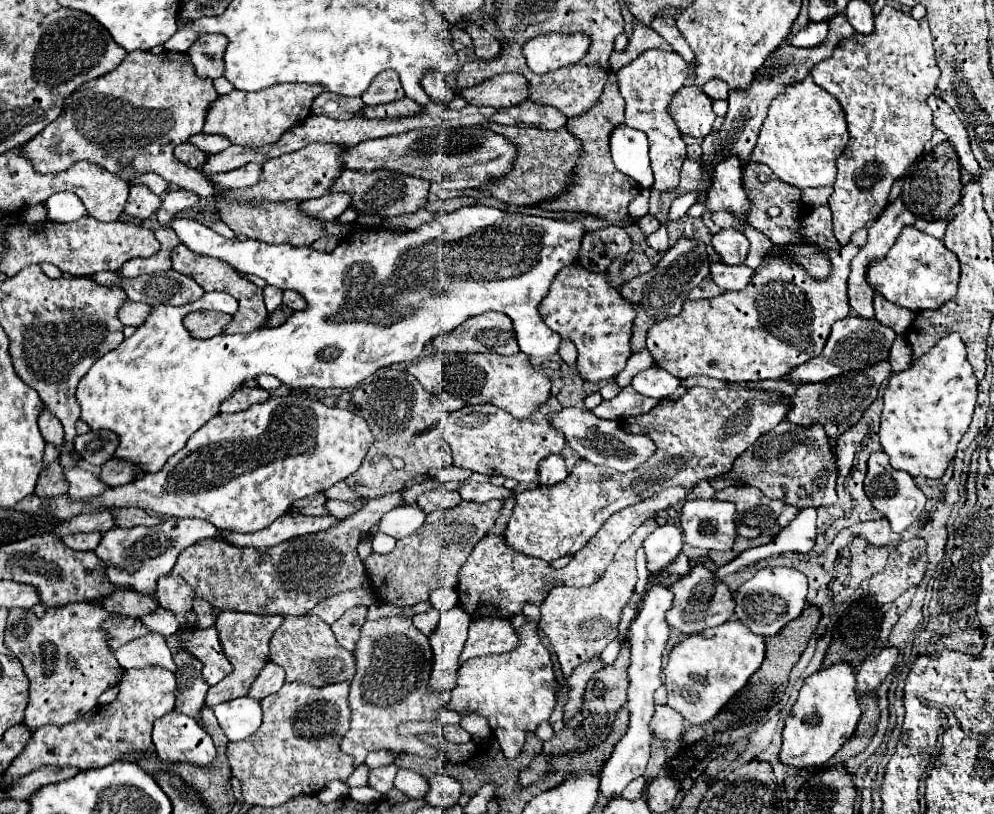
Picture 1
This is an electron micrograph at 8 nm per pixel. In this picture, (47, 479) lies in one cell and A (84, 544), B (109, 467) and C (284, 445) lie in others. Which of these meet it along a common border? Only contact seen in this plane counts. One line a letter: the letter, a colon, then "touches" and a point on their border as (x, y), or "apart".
A: apart
B: apart
C: touches (49, 496)

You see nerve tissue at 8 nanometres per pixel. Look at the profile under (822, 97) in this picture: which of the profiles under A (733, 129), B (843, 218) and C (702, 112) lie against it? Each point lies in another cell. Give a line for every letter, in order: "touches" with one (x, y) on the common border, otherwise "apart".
A: touches (767, 111)
B: touches (846, 126)
C: apart

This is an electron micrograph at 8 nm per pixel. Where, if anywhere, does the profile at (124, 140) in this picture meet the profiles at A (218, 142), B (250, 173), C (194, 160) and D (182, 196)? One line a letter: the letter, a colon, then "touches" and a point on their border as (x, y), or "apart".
A: touches (194, 134)
B: touches (210, 182)
C: touches (183, 162)
D: touches (191, 192)

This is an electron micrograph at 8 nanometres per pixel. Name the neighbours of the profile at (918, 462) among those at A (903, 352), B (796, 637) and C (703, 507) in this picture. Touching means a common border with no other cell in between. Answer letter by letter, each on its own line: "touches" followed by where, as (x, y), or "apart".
A: touches (904, 370)
B: apart
C: apart

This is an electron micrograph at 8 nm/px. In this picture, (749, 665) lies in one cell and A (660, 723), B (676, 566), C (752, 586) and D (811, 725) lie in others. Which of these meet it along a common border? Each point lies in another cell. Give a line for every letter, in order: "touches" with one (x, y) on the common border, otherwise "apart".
A: touches (676, 711)
B: apart
C: touches (749, 628)
D: apart

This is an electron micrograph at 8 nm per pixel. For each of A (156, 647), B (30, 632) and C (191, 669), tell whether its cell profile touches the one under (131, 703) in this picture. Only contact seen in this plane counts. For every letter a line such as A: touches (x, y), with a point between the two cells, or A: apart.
A: touches (156, 664)
B: touches (68, 722)
C: touches (175, 690)

